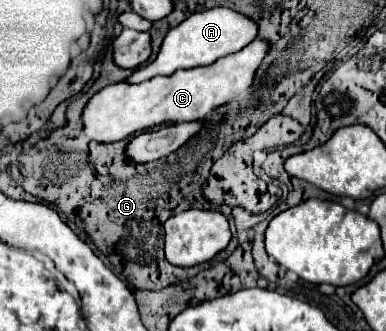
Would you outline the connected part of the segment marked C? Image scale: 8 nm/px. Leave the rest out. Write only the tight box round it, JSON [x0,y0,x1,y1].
[82,38,270,142]

